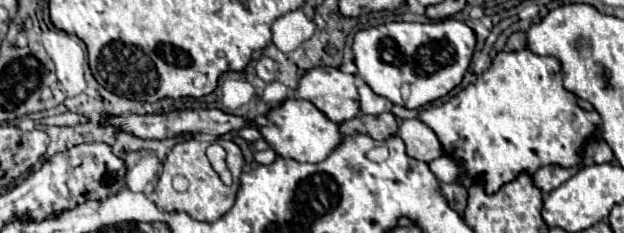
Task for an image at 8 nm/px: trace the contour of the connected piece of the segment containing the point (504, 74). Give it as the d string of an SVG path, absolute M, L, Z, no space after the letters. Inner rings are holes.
M523 49L519 53L497 53L493 65L483 75L479 75L475 85L471 83L441 105L431 105L429 109L423 109L419 113L419 119L435 131L445 153L449 157L455 157L463 165L465 175L459 181L469 187L475 183L475 177L481 175L487 193L497 193L501 185L517 179L523 171L533 175L539 167L545 165L577 165L581 145L597 137L597 125L601 123L595 111L583 111L577 105L577 97L565 91L561 63L553 57L539 57L529 49Z

